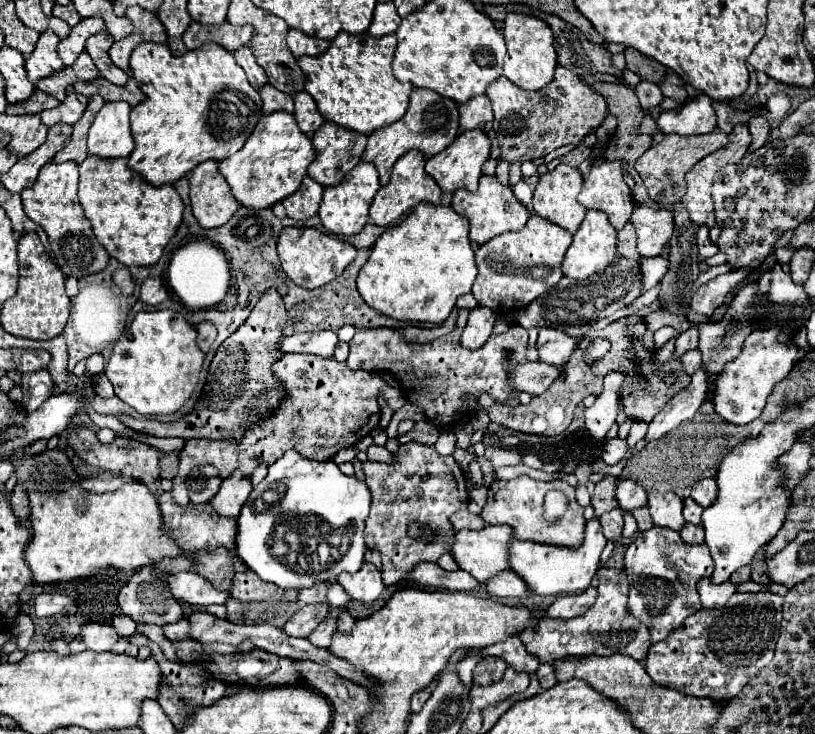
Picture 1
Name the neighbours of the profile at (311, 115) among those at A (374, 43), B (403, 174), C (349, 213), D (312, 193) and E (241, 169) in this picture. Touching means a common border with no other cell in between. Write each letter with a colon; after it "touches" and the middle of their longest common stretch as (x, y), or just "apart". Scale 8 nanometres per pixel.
A: touches (315, 104)
B: apart
C: apart
D: apart
E: touches (299, 127)

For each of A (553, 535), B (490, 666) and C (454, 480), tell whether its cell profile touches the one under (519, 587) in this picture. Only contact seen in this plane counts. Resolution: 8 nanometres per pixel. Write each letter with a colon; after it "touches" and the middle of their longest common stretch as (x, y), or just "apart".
A: apart
B: apart
C: apart

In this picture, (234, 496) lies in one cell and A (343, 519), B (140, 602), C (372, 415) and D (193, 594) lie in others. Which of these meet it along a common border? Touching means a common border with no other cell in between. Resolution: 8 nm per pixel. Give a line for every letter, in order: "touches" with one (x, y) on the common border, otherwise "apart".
A: touches (244, 502)
B: apart
C: touches (240, 471)
D: apart

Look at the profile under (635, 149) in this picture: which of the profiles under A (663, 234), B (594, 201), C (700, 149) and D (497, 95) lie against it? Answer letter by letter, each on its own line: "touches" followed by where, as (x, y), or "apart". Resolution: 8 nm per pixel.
A: apart
B: touches (613, 160)
C: touches (643, 153)
D: touches (601, 96)

